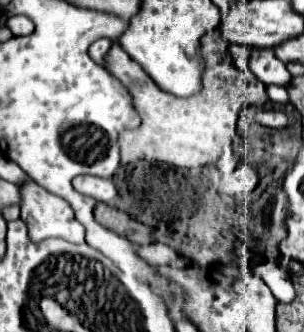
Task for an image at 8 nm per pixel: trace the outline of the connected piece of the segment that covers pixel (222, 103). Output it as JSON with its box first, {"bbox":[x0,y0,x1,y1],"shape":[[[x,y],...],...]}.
{"bbox":[105,31,267,169],"shape":[[[209,31],[207,35],[203,35],[203,39],[199,41],[199,55],[203,55],[203,91],[191,97],[175,97],[163,93],[151,81],[151,77],[147,77],[147,73],[131,57],[127,57],[119,43],[113,43],[113,47],[105,55],[105,69],[127,87],[133,99],[133,107],[141,117],[139,127],[123,131],[123,135],[119,135],[121,163],[147,159],[189,169],[203,167],[225,153],[227,145],[231,145],[235,137],[235,123],[239,109],[245,103],[245,91],[249,91],[249,103],[255,101],[255,105],[263,105],[267,101],[265,85],[249,71],[235,67],[223,55],[223,47],[227,45],[229,43],[221,39],[219,31]]]}

